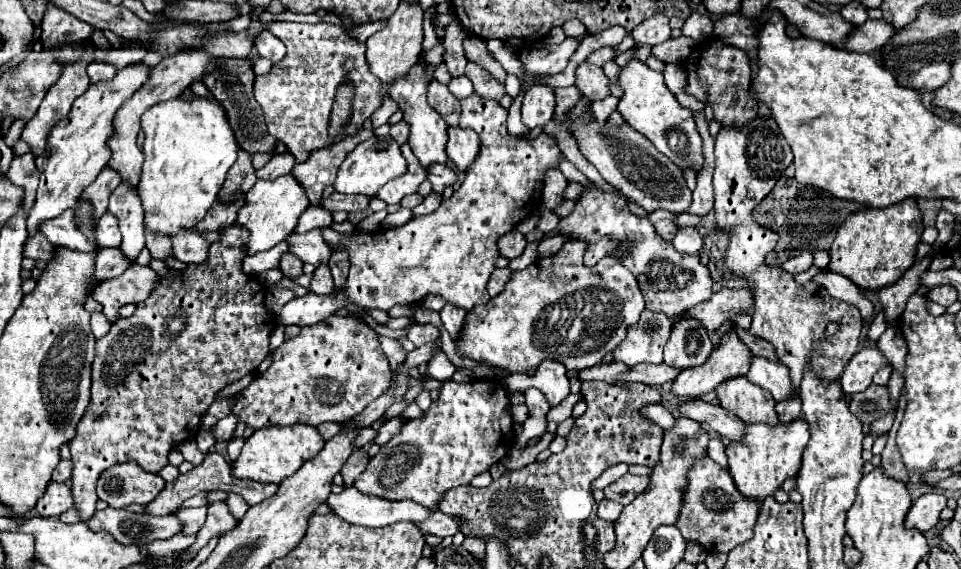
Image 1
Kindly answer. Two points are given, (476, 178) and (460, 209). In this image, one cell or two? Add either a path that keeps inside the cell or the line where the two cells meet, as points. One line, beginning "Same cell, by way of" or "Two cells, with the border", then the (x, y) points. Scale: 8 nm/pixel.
Same cell, by way of (470, 193)

